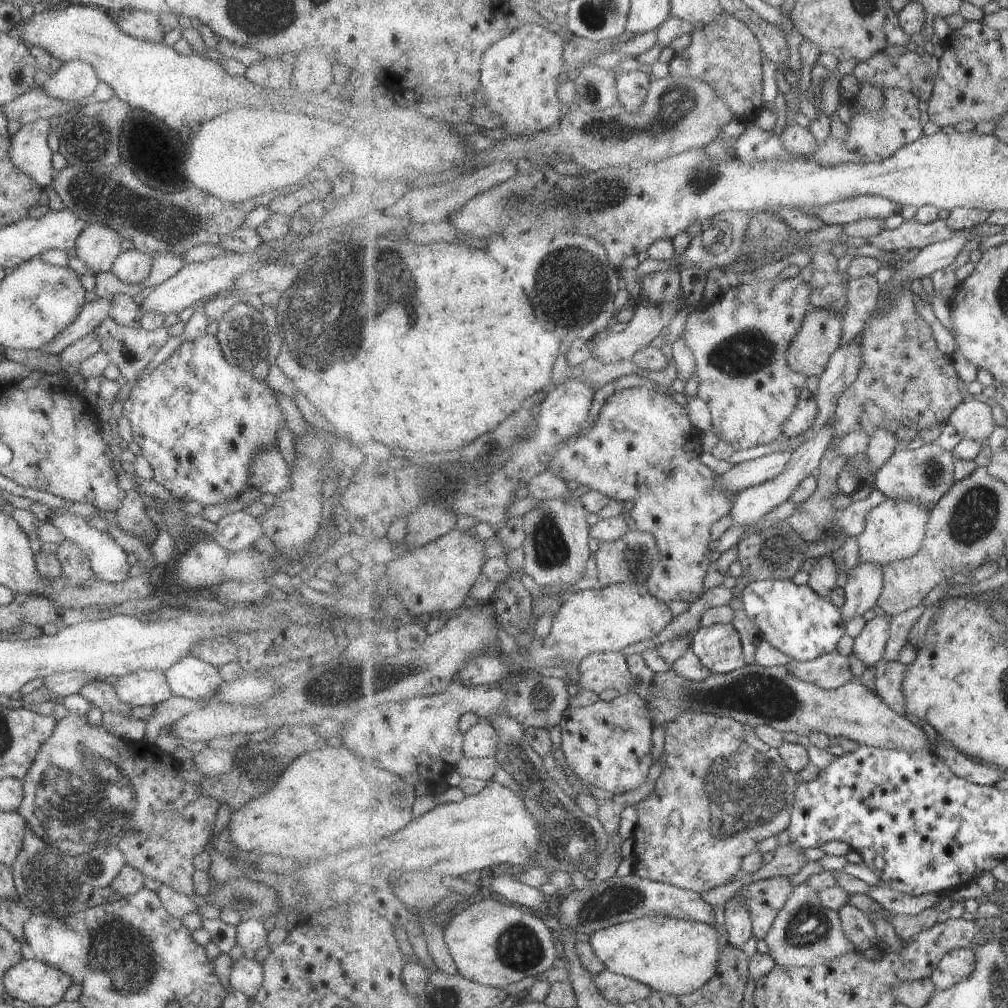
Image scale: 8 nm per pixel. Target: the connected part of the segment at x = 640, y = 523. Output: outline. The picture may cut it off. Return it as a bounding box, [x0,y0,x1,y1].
[549,386,736,603]

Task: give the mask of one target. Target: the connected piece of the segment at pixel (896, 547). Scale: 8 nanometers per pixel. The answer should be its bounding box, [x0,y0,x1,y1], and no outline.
[857,499,931,567]

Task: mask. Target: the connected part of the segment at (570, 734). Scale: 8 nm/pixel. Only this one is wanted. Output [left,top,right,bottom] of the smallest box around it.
[560,693,653,794]

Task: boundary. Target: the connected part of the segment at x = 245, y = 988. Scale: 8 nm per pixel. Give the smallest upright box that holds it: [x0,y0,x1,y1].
[229,956,262,997]

